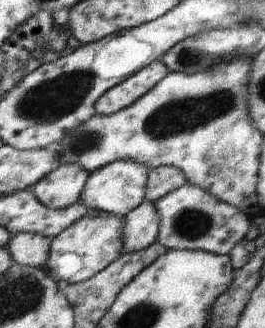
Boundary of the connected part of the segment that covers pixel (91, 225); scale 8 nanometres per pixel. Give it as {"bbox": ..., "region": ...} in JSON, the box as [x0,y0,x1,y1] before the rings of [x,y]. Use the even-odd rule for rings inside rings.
{"bbox":[45,213,122,284],"region":[[[103,213],[99,216],[82,218],[65,229],[60,235],[50,241],[50,255],[45,267],[53,267],[53,261],[61,253],[75,253],[77,257],[83,259],[83,269],[77,271],[77,279],[73,279],[73,284],[85,282],[105,270],[111,263],[114,263],[121,255],[122,251],[122,217]]]}

